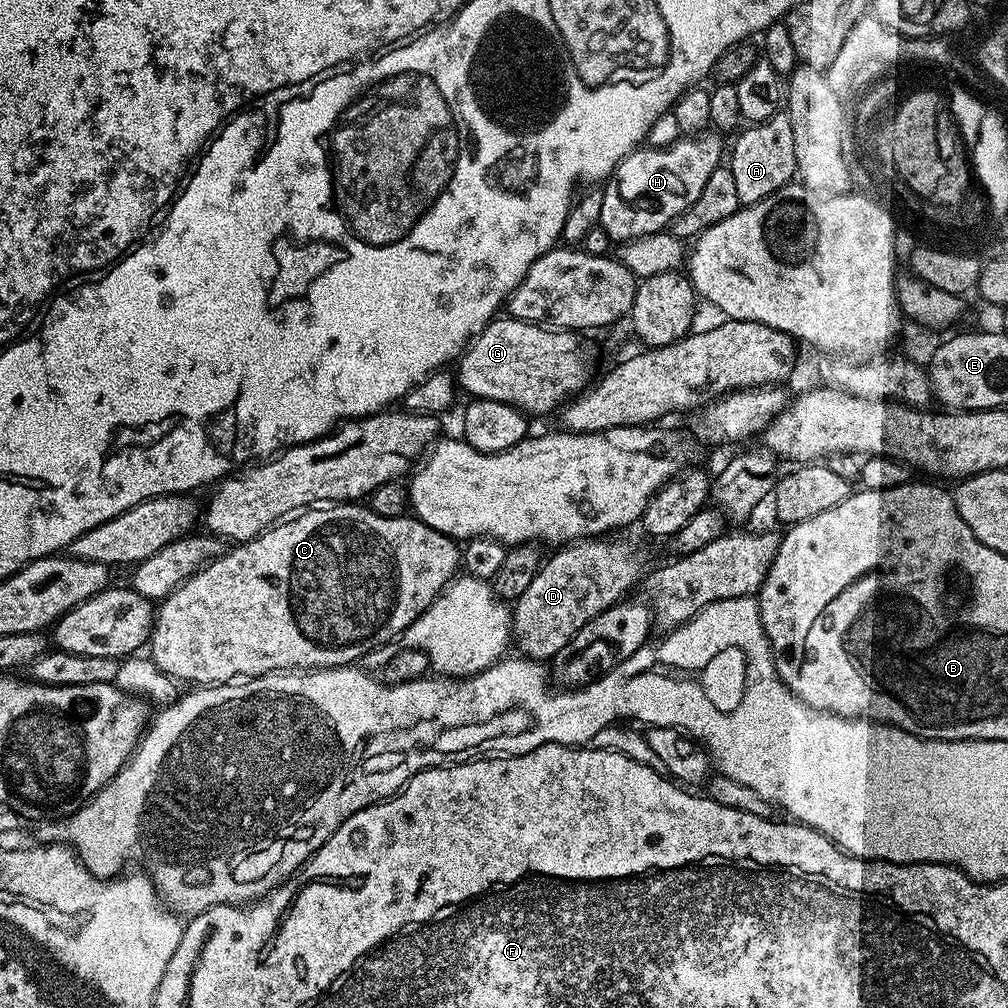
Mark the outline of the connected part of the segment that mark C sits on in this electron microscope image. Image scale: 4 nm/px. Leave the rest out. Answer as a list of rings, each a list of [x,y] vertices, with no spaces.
[[[336,502],[331,506],[312,506],[283,522],[277,523],[267,532],[261,532],[252,540],[245,540],[229,547],[223,556],[204,565],[185,584],[180,585],[170,595],[159,601],[152,621],[150,659],[168,676],[180,682],[189,680],[189,685],[192,686],[226,684],[237,678],[265,676],[267,672],[281,670],[352,666],[363,661],[364,656],[370,654],[370,650],[395,641],[401,632],[405,632],[439,598],[441,592],[448,585],[448,581],[457,575],[461,564],[462,552],[457,541],[450,536],[443,536],[438,530],[426,526],[421,520],[417,520],[411,515],[382,518],[360,502]]]

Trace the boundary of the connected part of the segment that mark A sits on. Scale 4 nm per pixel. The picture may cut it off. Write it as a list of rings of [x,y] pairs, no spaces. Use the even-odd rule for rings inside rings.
[[[787,111],[775,112],[766,122],[748,124],[745,132],[730,144],[726,166],[734,174],[741,205],[762,202],[782,186],[793,183],[797,175],[794,158],[794,126],[790,126]]]

